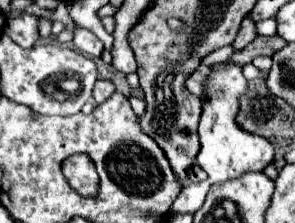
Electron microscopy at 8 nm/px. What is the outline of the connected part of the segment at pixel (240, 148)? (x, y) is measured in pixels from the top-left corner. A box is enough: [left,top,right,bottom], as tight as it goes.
[197,66,273,184]

